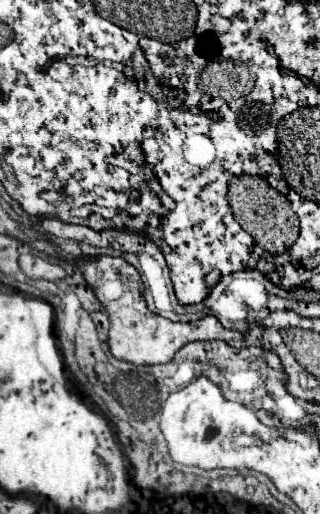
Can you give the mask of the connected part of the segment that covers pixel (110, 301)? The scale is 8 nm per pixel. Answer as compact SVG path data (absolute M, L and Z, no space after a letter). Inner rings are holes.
M100 256L100 258L84 258L84 278L86 282L92 286L94 294L98 296L98 300L102 302L102 306L108 312L110 318L110 352L114 358L118 360L126 360L132 364L164 364L170 362L174 358L174 354L194 342L194 340L224 340L224 326L218 322L218 318L214 316L206 316L198 322L190 322L190 324L180 324L180 322L172 322L166 320L154 312L148 310L146 300L142 296L142 280L138 270L128 264L122 258L112 258L112 256ZM104 284L118 284L120 292L116 294L116 298L112 298L110 294L104 292Z

